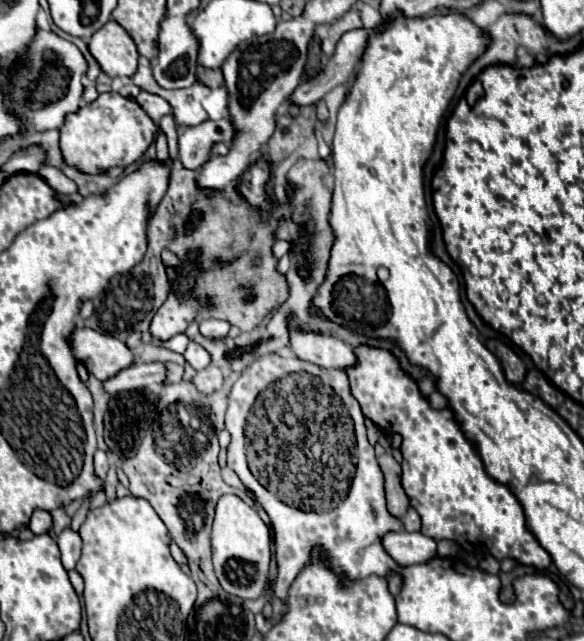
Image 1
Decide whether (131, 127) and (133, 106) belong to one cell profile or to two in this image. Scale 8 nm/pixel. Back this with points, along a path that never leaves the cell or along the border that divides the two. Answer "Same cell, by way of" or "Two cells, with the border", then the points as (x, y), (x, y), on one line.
Same cell, by way of (129, 117)

